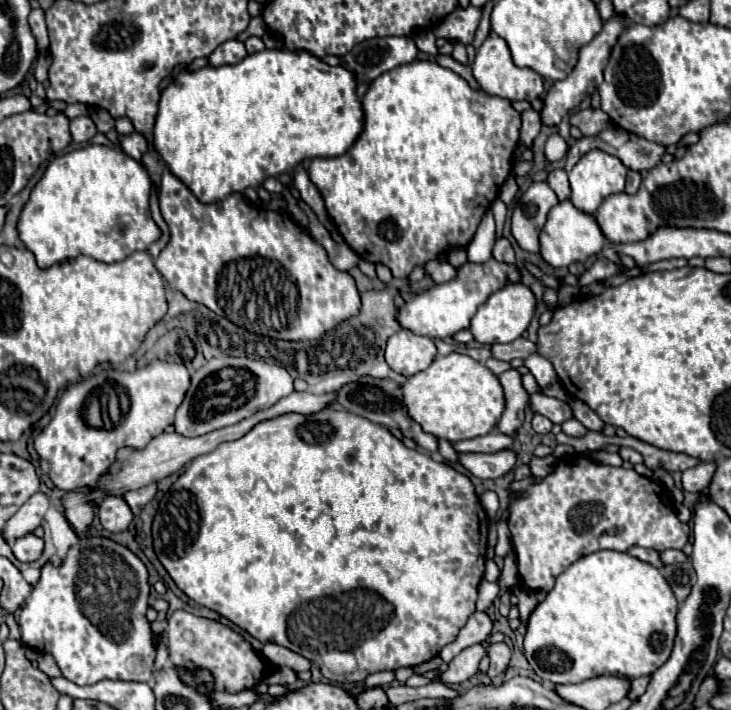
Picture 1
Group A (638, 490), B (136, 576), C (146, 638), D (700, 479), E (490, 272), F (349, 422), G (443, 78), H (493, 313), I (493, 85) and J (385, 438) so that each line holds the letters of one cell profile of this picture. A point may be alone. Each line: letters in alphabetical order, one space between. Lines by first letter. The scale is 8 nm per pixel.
A
B C
D
E
F J
G
H
I

